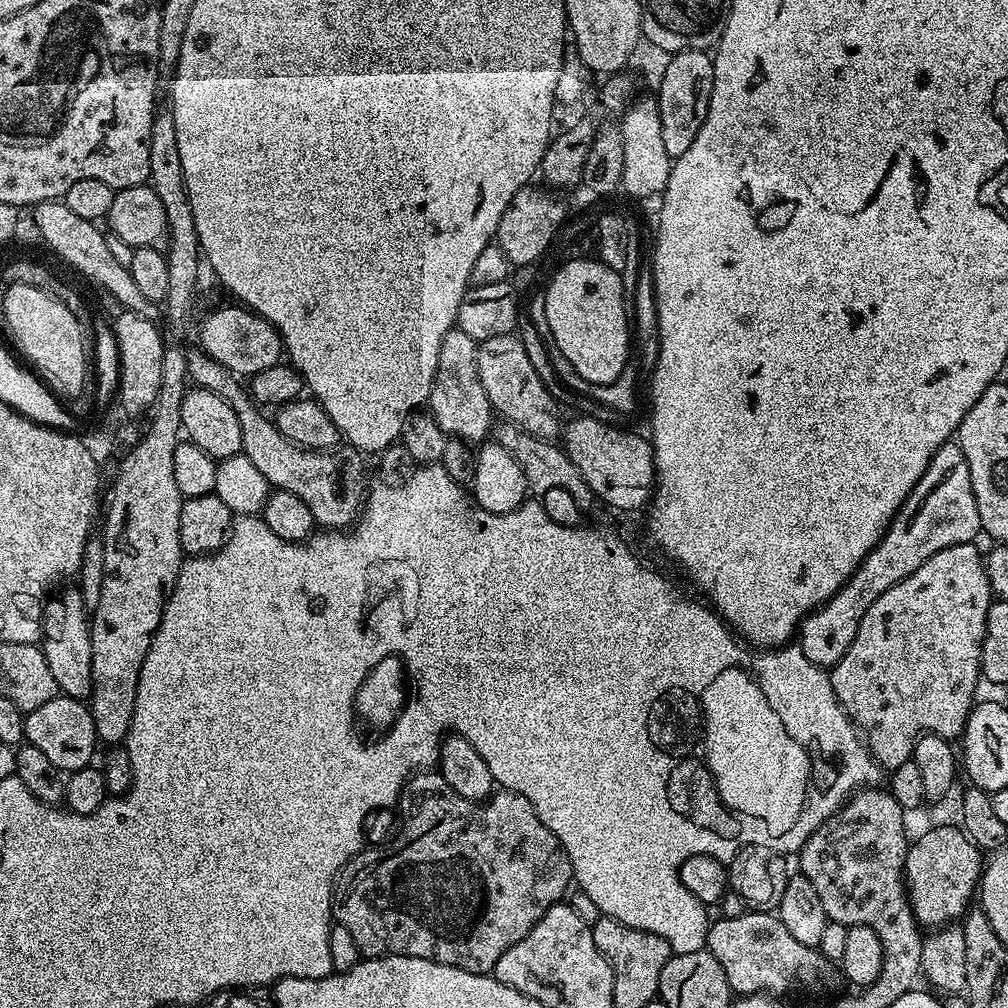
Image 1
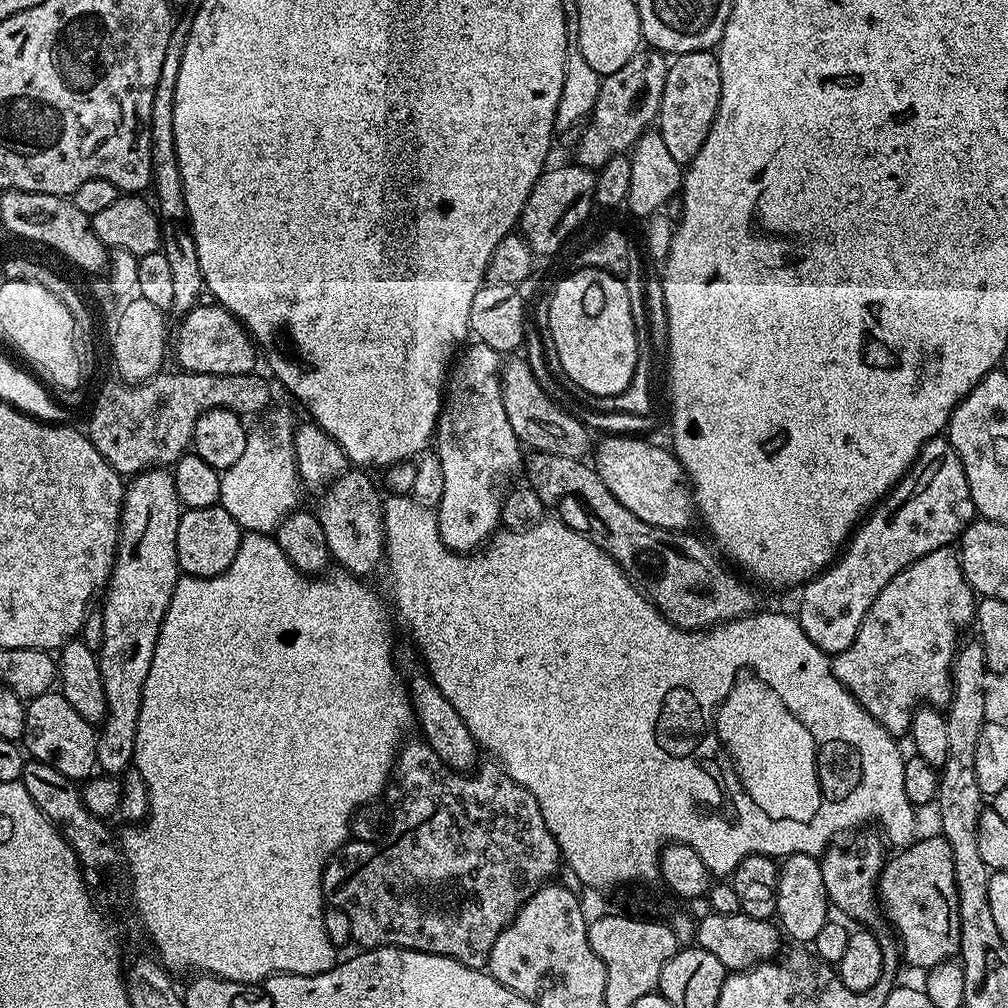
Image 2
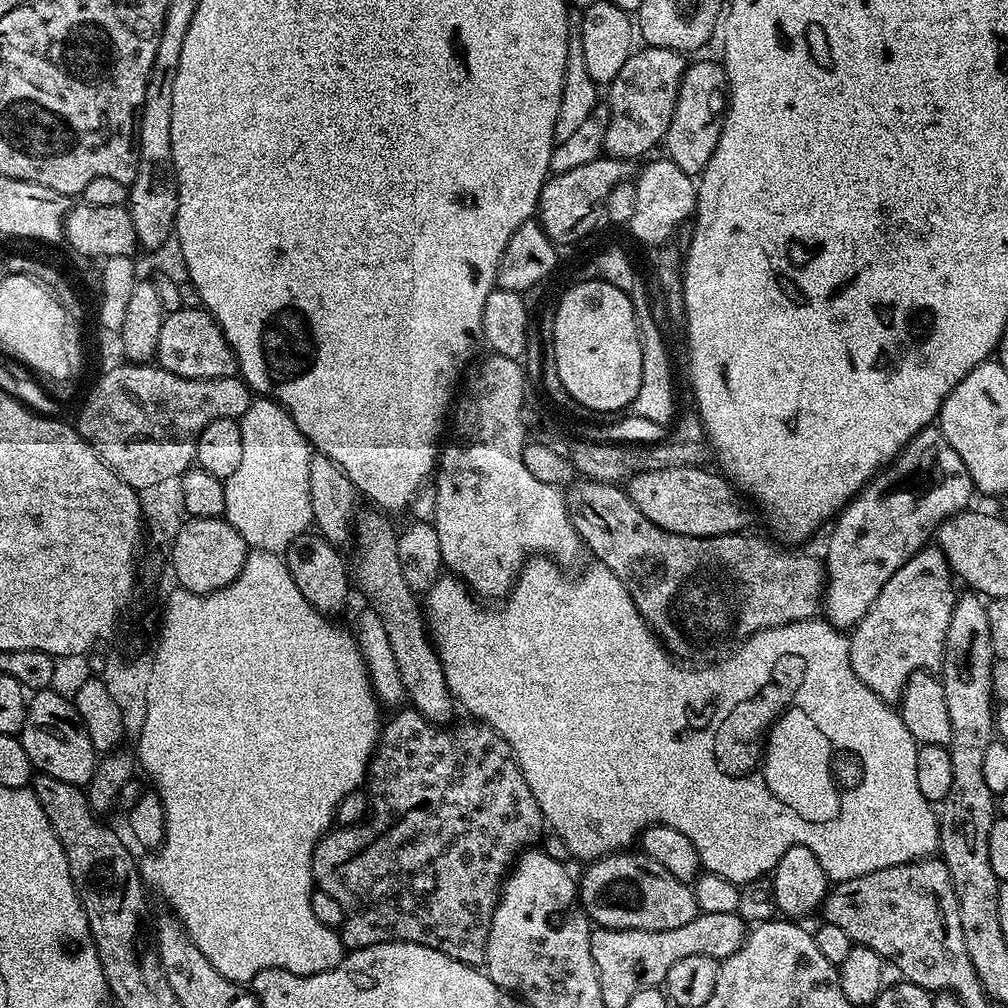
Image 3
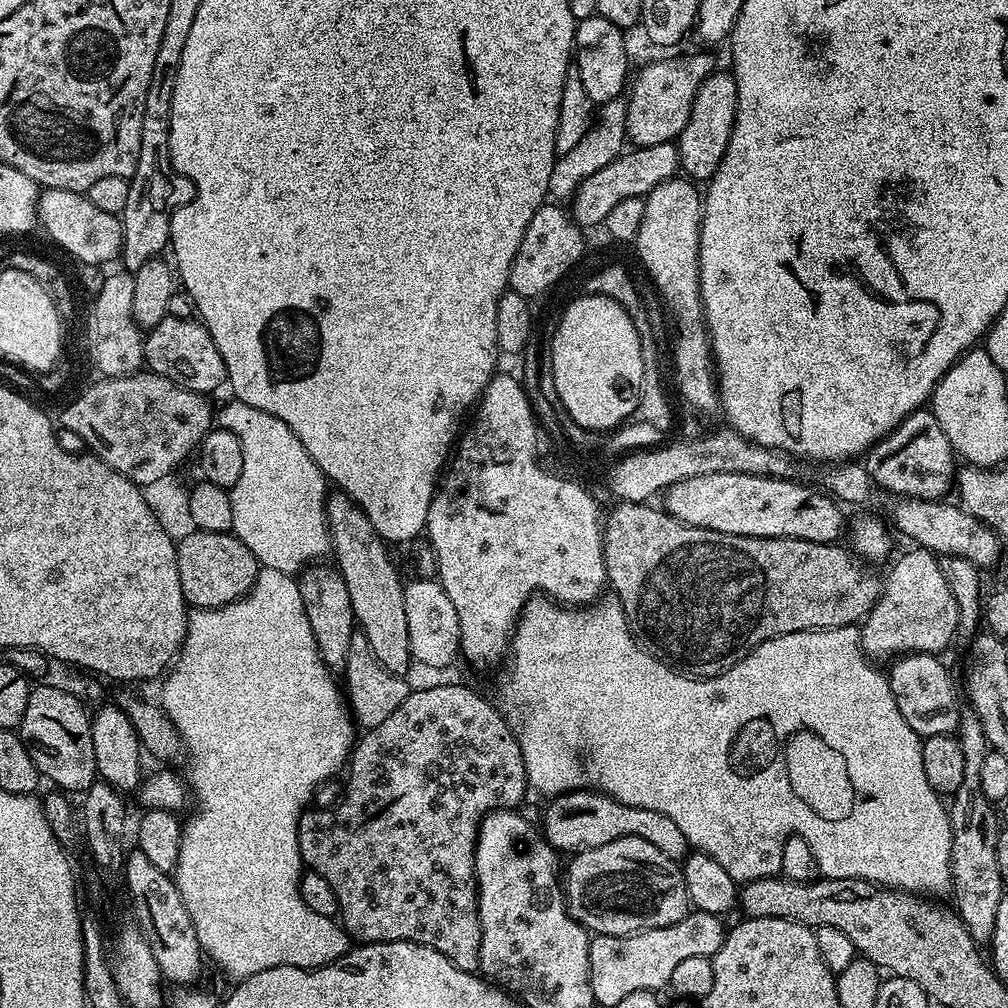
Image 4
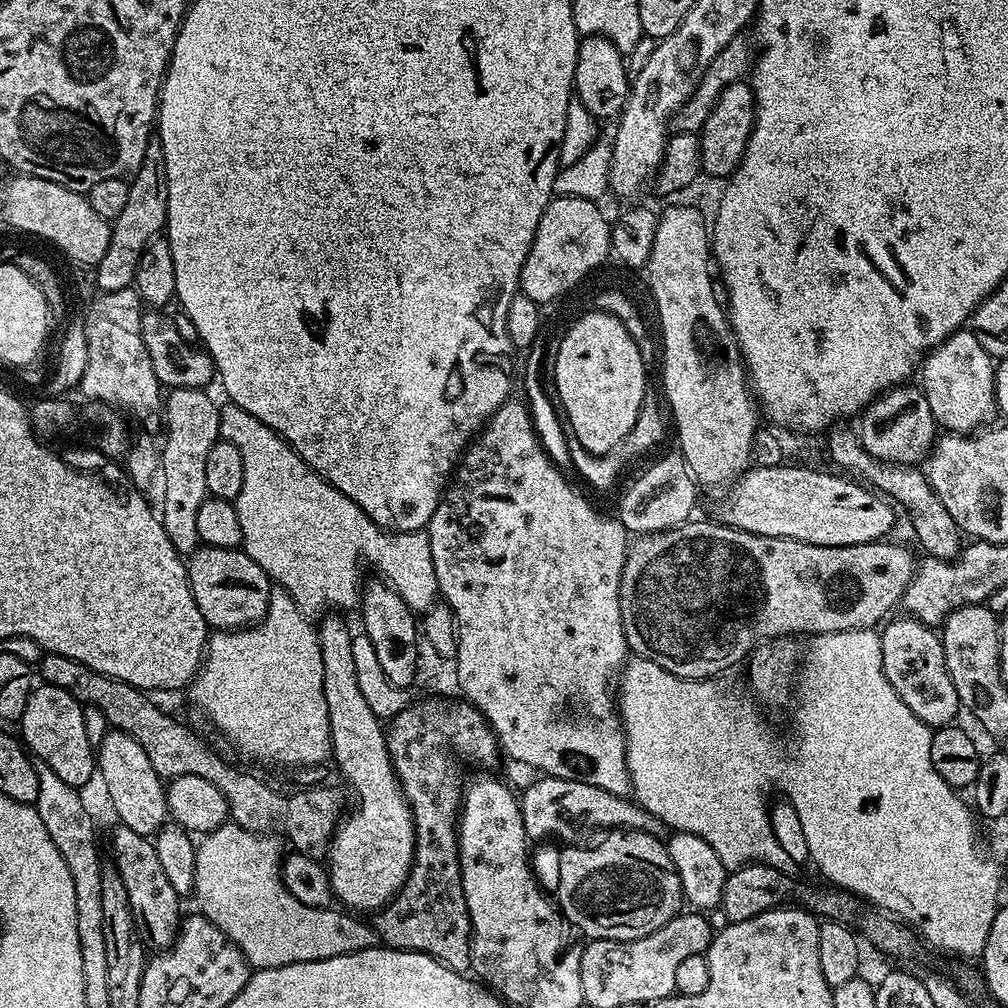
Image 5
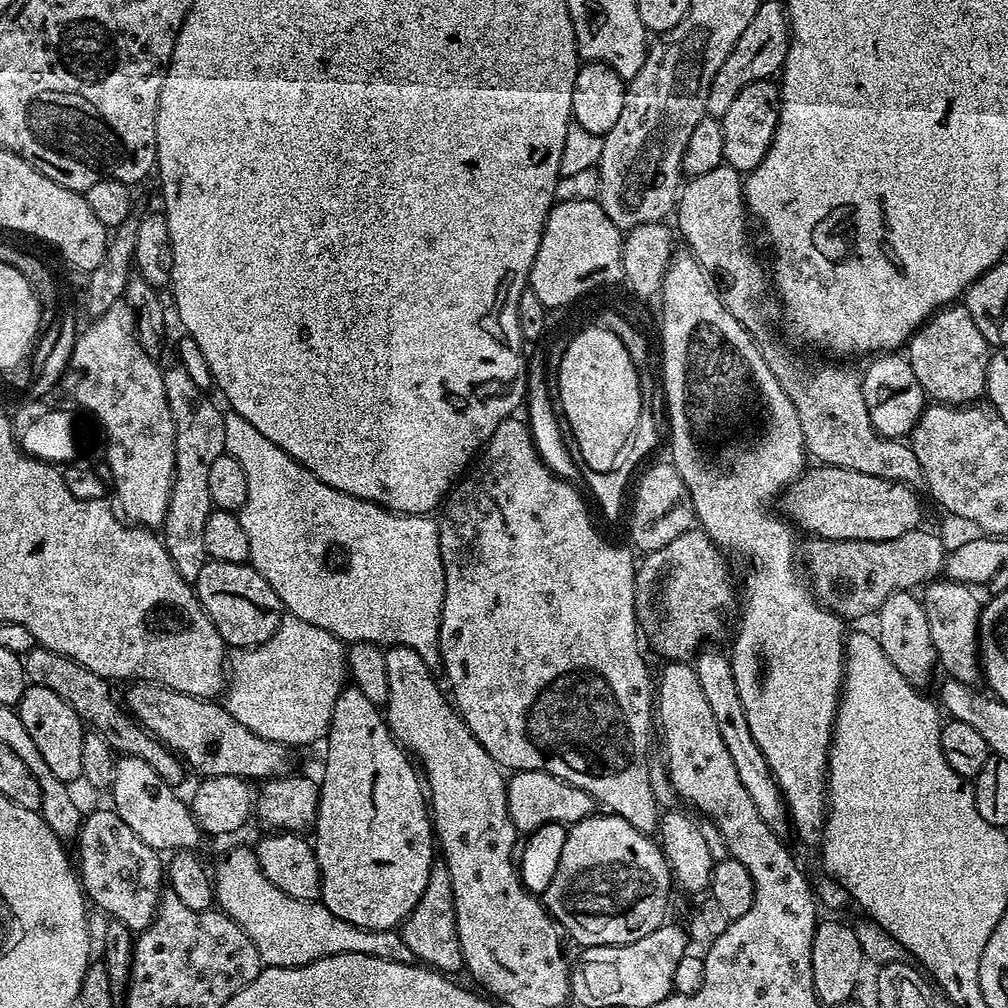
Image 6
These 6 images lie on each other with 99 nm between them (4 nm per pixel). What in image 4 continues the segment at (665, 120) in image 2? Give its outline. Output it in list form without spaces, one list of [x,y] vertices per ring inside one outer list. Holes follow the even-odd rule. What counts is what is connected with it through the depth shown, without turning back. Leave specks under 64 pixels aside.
[[[728,70],[711,72],[698,86],[698,94],[690,110],[690,122],[686,122],[686,130],[682,130],[682,134],[675,141],[676,148],[680,151],[680,166],[687,179],[693,182],[707,182],[712,179],[726,154],[737,110],[736,77]]]

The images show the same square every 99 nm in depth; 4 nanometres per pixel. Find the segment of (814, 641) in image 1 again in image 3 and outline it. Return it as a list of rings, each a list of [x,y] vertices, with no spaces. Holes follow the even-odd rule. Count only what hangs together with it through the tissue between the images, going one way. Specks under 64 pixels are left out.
[[[929,426],[922,429],[912,441],[904,447],[900,455],[888,465],[887,468],[876,473],[868,484],[858,493],[857,496],[849,500],[846,507],[840,509],[835,517],[834,523],[831,525],[832,533],[828,536],[828,560],[826,559],[826,583],[824,585],[824,595],[822,597],[822,616],[832,627],[841,630],[851,630],[856,627],[856,623],[866,614],[866,610],[870,610],[870,606],[874,602],[874,598],[878,598],[878,594],[882,594],[882,586],[886,586],[886,582],[890,582],[890,577],[897,570],[902,570],[902,566],[906,566],[906,562],[914,553],[920,551],[933,539],[934,533],[944,521],[950,519],[951,516],[957,516],[958,513],[965,511],[969,507],[968,504],[974,497],[974,489],[972,487],[972,479],[966,470],[966,462],[962,462],[962,458],[958,454],[958,450],[954,450],[954,446],[950,446],[950,442],[946,442],[946,438],[941,434],[939,427]]]

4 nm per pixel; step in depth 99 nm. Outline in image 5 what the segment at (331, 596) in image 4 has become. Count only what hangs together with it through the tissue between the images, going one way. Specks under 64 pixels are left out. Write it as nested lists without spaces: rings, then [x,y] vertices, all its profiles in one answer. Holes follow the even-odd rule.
[[[325,615],[321,619],[325,620],[318,624],[316,637],[322,650],[322,690],[326,698],[332,739],[330,756],[333,761],[336,759],[337,770],[344,775],[345,782],[352,787],[352,792],[356,795],[356,809],[352,813],[349,811],[336,825],[332,841],[328,844],[326,867],[332,883],[332,895],[337,901],[341,900],[345,904],[341,904],[345,909],[356,914],[375,914],[398,895],[410,874],[416,849],[416,831],[408,799],[404,796],[400,779],[396,777],[396,771],[390,762],[385,725],[370,710],[369,703],[365,701],[365,695],[358,686],[351,645],[353,629],[348,629],[347,622],[340,616],[343,615]]]

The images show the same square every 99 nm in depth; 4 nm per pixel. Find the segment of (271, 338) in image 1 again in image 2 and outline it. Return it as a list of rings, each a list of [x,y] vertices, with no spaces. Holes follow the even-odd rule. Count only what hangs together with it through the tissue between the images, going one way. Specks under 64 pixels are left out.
[[[201,302],[183,315],[180,329],[174,332],[176,360],[185,372],[198,374],[236,375],[253,373],[256,344],[243,324],[215,302]]]

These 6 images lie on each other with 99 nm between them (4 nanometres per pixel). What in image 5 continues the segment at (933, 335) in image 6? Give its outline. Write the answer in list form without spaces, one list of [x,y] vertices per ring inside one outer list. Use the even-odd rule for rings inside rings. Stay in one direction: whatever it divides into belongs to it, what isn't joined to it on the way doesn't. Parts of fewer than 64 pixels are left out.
[[[961,330],[947,336],[937,348],[932,349],[924,358],[922,365],[922,387],[926,394],[926,402],[930,402],[930,410],[934,414],[937,425],[952,434],[971,434],[993,423],[992,415],[997,415],[996,406],[996,364],[994,358],[978,342],[971,330]]]

